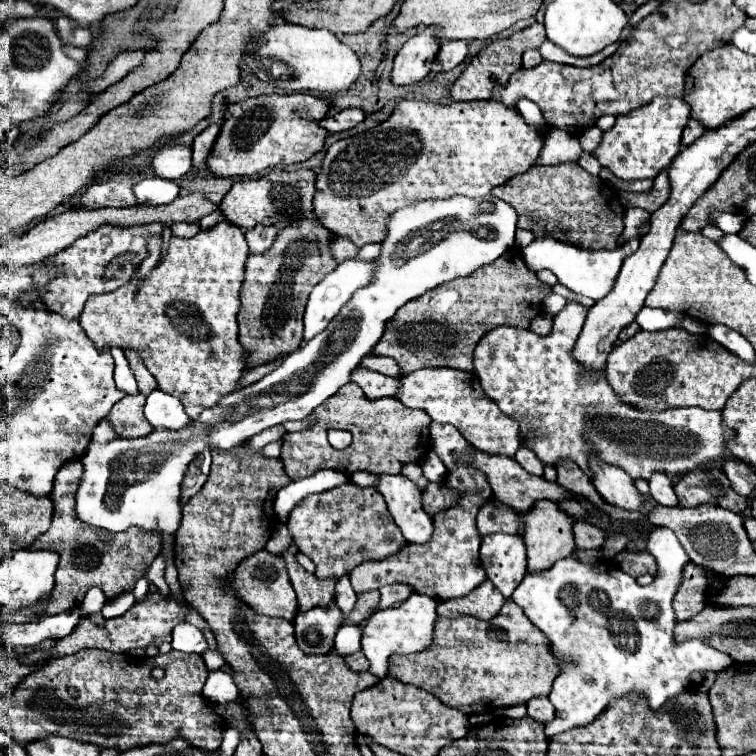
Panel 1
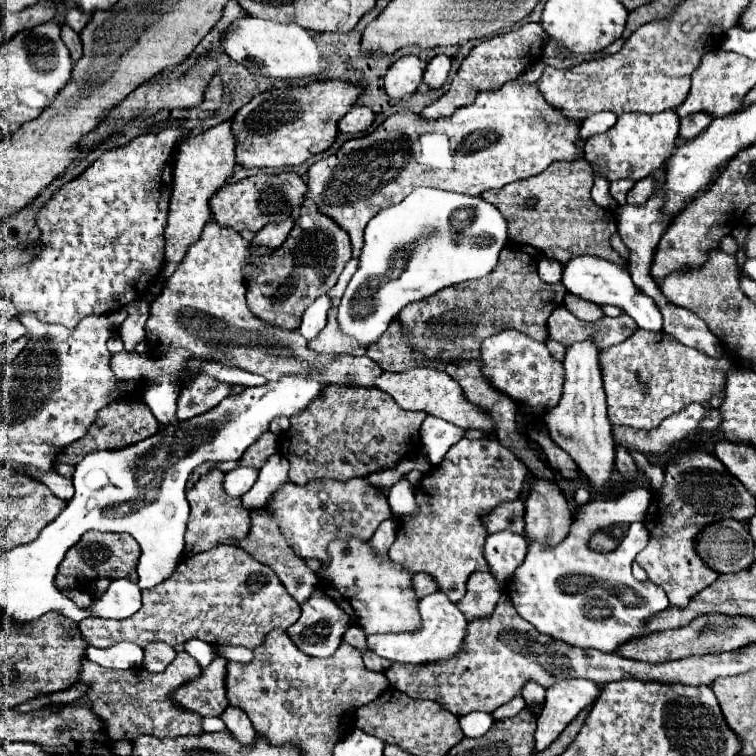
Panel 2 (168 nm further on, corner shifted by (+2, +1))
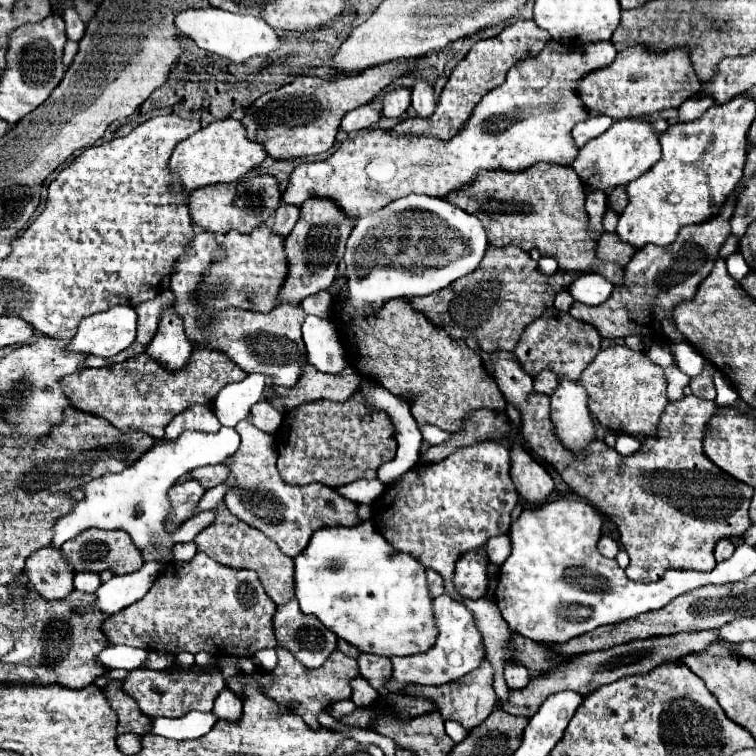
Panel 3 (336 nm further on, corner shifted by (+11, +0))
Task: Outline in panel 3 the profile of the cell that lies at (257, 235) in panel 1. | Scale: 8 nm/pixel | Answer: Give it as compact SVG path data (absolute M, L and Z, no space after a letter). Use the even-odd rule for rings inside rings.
M279 205L279 209L275 211L275 219L273 219L273 225L271 225L271 231L281 235L281 237L287 237L293 229L293 225L297 223L299 219L299 205Z

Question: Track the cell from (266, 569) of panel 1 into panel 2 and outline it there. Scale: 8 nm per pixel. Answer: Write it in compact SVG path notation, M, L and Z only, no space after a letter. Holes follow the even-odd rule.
M214 546L212 550L206 550L202 554L194 554L184 558L174 574L160 582L158 586L150 590L142 590L142 608L124 620L106 620L106 618L86 618L80 622L80 630L84 640L90 646L96 648L108 648L118 642L134 642L138 646L146 646L150 642L164 642L170 646L184 644L192 638L198 638L208 644L216 646L244 646L244 648L256 648L264 642L264 638L274 630L282 628L286 630L290 624L294 624L300 616L300 604L292 600L292 596L286 592L282 582L274 572L270 572L268 566L256 562L250 558L244 550L238 546Z

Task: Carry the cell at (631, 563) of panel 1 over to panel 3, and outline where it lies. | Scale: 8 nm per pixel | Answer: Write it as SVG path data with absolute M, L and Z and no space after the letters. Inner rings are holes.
M507 351L497 353L497 373L493 375L503 397L509 405L513 405L521 413L523 421L523 439L529 445L529 449L555 467L555 471L561 475L561 479L581 497L591 499L591 503L605 513L609 519L613 519L621 533L621 543L629 555L629 567L625 569L627 577L633 581L659 581L669 569L679 571L699 571L709 573L715 569L715 557L713 557L713 545L717 543L717 537L739 537L747 531L751 525L749 519L749 501L753 495L753 487L747 487L745 483L739 483L729 473L721 471L705 453L703 453L703 437L709 425L709 419L717 413L717 403L707 401L695 395L685 395L677 403L669 403L661 425L657 429L657 437L645 437L641 451L637 451L631 457L621 457L615 449L607 447L603 441L595 441L585 457L573 457L555 437L553 423L549 421L549 395L541 395L533 391L533 377L527 375L513 357L509 357Z

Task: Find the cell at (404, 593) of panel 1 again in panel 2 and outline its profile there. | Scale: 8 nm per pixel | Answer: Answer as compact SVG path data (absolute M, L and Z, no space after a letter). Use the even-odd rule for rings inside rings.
M416 574L412 578L412 584L414 584L414 590L416 590L416 594L420 598L422 596L428 596L428 594L434 594L436 590L440 590L438 584L436 584L436 580L430 574Z

